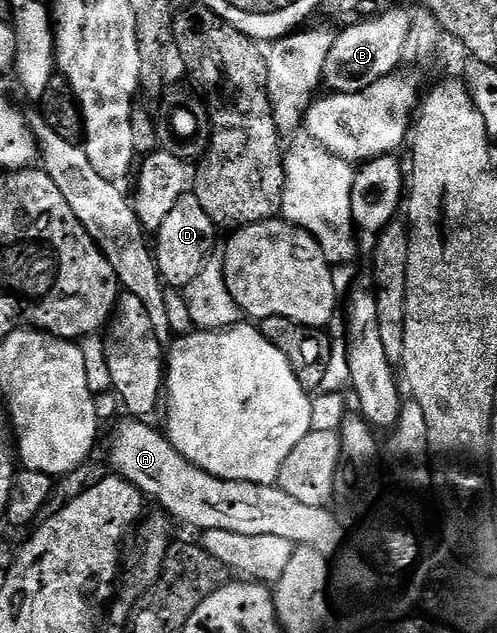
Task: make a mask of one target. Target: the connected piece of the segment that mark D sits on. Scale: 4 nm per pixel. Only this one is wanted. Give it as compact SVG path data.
M192 194L182 196L180 202L172 206L168 218L164 218L164 222L158 227L158 244L156 240L152 248L154 261L158 264L158 275L169 287L179 290L189 288L215 251L214 232L216 233L216 225L212 218L204 214L204 206L200 206L200 202Z

